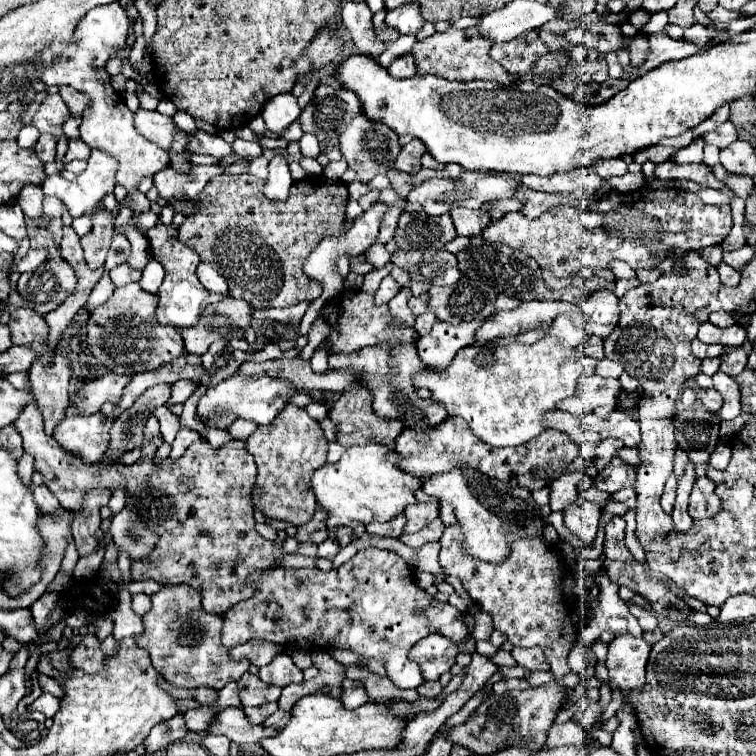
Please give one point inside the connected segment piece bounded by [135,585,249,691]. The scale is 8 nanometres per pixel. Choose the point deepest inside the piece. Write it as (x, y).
(185, 647)

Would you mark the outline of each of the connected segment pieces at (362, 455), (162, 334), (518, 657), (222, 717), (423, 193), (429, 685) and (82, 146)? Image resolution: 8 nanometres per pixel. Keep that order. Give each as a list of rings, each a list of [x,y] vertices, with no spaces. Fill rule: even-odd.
[[[381,443],[351,445],[337,463],[325,463],[315,469],[309,481],[309,489],[317,497],[317,507],[327,513],[325,527],[349,525],[353,521],[389,521],[395,513],[401,513],[407,505],[417,503],[413,491],[421,487],[423,479],[415,479],[397,467],[399,455],[385,451]]]
[[[131,283],[113,291],[111,299],[99,305],[87,323],[87,343],[97,363],[109,367],[111,371],[143,373],[157,369],[159,365],[171,361],[183,353],[183,339],[175,327],[163,327],[155,321],[157,297],[143,291],[139,283]]]
[[[513,647],[513,657],[517,661],[517,665],[521,665],[525,669],[539,669],[539,671],[547,671],[549,663],[545,661],[545,655],[541,651],[541,647]]]
[[[227,707],[225,711],[220,711],[205,731],[206,735],[226,736],[233,743],[257,743],[263,737],[271,737],[271,733],[277,731],[273,727],[251,725],[244,711],[237,707]]]
[[[463,171],[459,179],[429,179],[423,185],[417,185],[411,189],[411,193],[405,199],[403,211],[425,211],[429,215],[443,215],[449,213],[453,207],[467,207],[467,209],[479,209],[487,201],[497,201],[503,197],[511,197],[517,187],[517,181],[507,173],[483,173],[483,171]]]
[[[437,680],[435,682],[425,682],[419,689],[417,689],[417,693],[419,695],[423,695],[423,697],[431,697],[431,699],[435,699],[437,695],[441,695],[441,691],[443,691],[443,685]]]
[[[69,140],[68,150],[63,158],[63,163],[66,164],[72,159],[85,159],[90,157],[91,149],[81,140]]]

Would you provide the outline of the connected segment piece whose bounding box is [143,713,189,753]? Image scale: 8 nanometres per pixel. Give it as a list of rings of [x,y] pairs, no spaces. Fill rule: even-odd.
[[[179,713],[179,717],[173,717],[171,721],[167,721],[163,725],[155,725],[155,729],[151,729],[147,739],[143,741],[143,745],[149,753],[157,753],[157,751],[163,751],[171,743],[181,741],[187,733],[189,733],[189,729],[185,727],[185,719]]]

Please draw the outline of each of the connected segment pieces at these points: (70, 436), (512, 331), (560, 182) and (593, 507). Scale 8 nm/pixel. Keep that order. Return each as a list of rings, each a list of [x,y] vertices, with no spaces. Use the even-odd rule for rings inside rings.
[[[101,413],[71,415],[57,425],[53,437],[67,453],[81,461],[99,463],[109,445],[111,423],[113,419],[105,419]]]
[[[529,301],[521,303],[515,309],[509,311],[497,311],[493,317],[483,321],[483,325],[475,331],[475,343],[485,345],[491,339],[505,337],[505,335],[517,335],[527,329],[537,327],[541,321],[555,319],[561,313],[573,313],[575,305],[561,303],[561,301]]]
[[[579,167],[571,173],[555,173],[549,177],[539,175],[523,175],[521,185],[535,189],[535,191],[547,191],[547,193],[569,193],[575,199],[589,199],[597,189],[605,185],[605,181],[595,173],[593,167]]]
[[[571,501],[565,509],[563,509],[563,519],[565,525],[585,543],[585,547],[593,545],[597,527],[599,527],[599,519],[601,519],[601,505],[593,503],[593,501]]]

